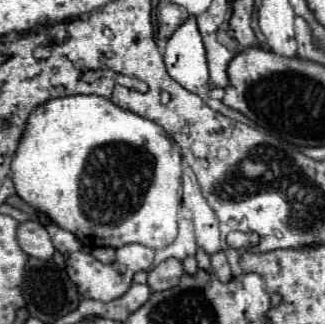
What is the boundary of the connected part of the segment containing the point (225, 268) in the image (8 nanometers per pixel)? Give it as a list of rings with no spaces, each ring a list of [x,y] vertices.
[[[220,250],[216,254],[212,254],[212,272],[222,280],[222,282],[228,282],[232,278],[230,274],[230,264],[226,260],[226,254]]]

